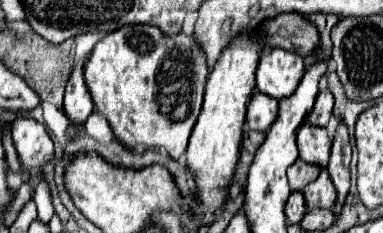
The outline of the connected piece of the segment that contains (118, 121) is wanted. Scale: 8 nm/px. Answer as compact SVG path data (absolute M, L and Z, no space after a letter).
M125 24L109 32L93 46L93 52L85 62L85 84L91 92L95 110L107 118L117 140L131 150L163 146L171 158L179 158L187 148L187 140L201 112L207 74L209 70L203 60L203 52L199 52L193 36L179 34L179 38L167 38L151 24Z

